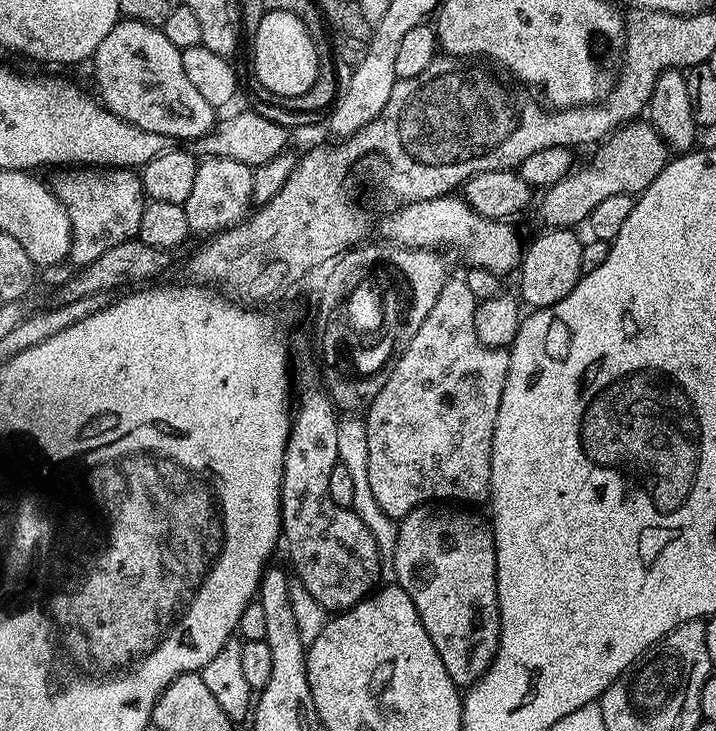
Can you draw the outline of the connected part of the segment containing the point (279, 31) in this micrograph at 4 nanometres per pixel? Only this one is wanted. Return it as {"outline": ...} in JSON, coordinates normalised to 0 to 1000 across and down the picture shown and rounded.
{"outline":[[[370,15],[356,29],[355,44],[358,44],[358,51],[352,55],[352,93],[358,97],[359,112],[372,124],[381,126],[385,131],[397,131],[395,134],[427,129],[427,123],[439,118],[439,107],[444,107],[444,85],[447,83],[427,34],[404,16]]]}

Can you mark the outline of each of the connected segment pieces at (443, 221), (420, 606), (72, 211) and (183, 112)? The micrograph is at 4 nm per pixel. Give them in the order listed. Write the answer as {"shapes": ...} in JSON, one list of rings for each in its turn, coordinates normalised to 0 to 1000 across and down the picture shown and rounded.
{"shapes":[[[[627,265],[566,278],[532,304],[531,317],[560,339],[633,339],[651,360],[676,372],[719,373],[726,364],[729,332],[712,308],[709,301],[686,301],[668,293],[641,267]]],[[[594,692],[567,703],[563,711],[557,713],[553,725],[553,746],[550,755],[545,759],[545,769],[547,769],[549,780],[553,781],[552,798],[561,807],[567,807],[567,813],[573,813],[573,824],[578,824],[578,829],[589,845],[589,856],[595,856],[595,867],[601,867],[601,878],[606,878],[606,889],[612,889],[612,900],[617,900],[617,911],[623,911],[623,922],[628,922],[628,927],[638,938],[658,938],[669,930],[673,922],[679,922],[698,877],[698,825],[693,806],[693,743],[687,735],[687,718],[677,707],[675,711],[673,707],[659,702],[663,699],[641,700],[637,695],[641,694]]],[[[112,227],[105,233],[85,235],[89,237],[78,248],[71,248],[70,257],[96,290],[101,305],[98,356],[102,363],[127,361],[147,347],[148,342],[194,324],[204,269],[196,242],[189,234],[124,233]]],[[[168,26],[159,41],[142,52],[142,63],[137,63],[126,92],[134,97],[133,124],[145,146],[176,167],[198,172],[198,178],[215,178],[215,183],[226,183],[243,192],[246,189],[249,194],[272,194],[296,179],[303,168],[303,149],[296,148],[293,140],[277,129],[265,107],[260,107],[260,96],[254,96],[254,70],[243,63],[243,57],[237,57],[237,52],[232,52],[228,37],[197,27]]]]}

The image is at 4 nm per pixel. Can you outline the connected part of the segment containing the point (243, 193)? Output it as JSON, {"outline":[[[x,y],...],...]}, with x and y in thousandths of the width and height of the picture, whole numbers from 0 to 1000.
{"outline":[[[293,213],[281,218],[274,227],[265,271],[260,271],[257,278],[264,319],[300,320],[335,306],[353,283],[352,238],[353,231],[348,226],[332,222],[327,216]]]}

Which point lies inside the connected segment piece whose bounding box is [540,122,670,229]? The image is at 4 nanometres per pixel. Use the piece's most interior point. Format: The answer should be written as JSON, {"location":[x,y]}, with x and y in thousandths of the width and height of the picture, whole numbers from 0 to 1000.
{"location":[874,220]}

